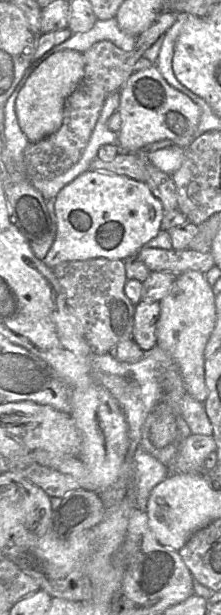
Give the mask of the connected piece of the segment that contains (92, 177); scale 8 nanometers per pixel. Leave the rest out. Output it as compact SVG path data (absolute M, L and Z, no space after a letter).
M88 170L63 187L55 199L56 236L44 263L49 268L74 260L108 258L124 260L135 255L161 229L164 216L162 202L144 181L134 180L109 170Z

